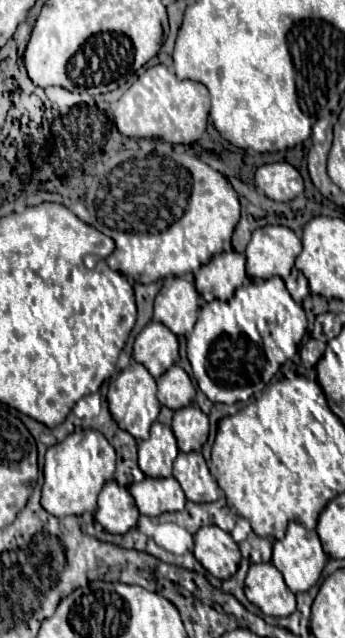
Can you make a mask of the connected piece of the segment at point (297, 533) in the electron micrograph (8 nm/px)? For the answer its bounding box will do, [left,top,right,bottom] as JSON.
[272,523,328,593]

